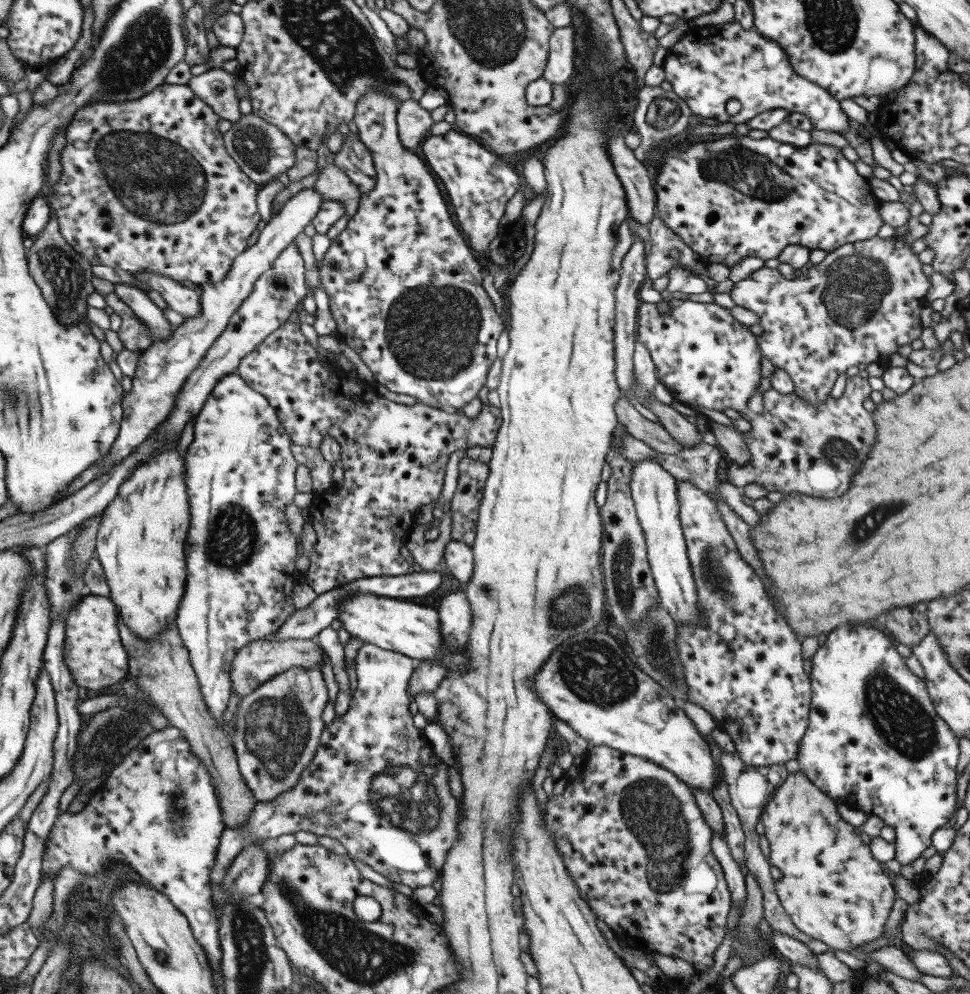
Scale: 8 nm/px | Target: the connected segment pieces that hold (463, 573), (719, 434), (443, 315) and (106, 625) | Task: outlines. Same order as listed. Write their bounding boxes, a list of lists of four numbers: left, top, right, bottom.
[[444,539,474,585],[708,418,750,469],[319,90,506,409],[63,595,129,691]]

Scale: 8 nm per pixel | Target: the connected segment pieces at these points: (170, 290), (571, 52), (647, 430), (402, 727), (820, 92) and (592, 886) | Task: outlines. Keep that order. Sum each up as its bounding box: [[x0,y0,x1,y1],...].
[[134,269,200,318],[541,25,577,85],[614,395,683,454],[210,643,458,886],[663,22,850,134],[545,745,732,973]]

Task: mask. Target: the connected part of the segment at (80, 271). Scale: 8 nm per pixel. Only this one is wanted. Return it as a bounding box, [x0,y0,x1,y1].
[26,216,95,325]

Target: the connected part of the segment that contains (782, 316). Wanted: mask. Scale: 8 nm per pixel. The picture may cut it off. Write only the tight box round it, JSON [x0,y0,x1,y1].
[730,235,930,405]

